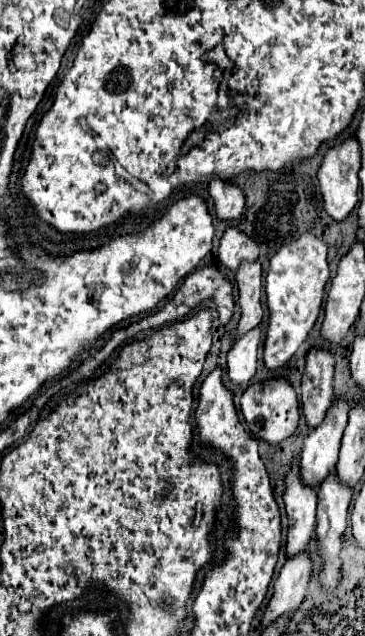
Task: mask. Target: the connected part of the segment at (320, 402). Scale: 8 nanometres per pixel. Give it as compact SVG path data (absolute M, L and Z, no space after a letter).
M310 349L306 355L306 373L302 379L302 411L310 429L318 427L334 397L334 355Z

